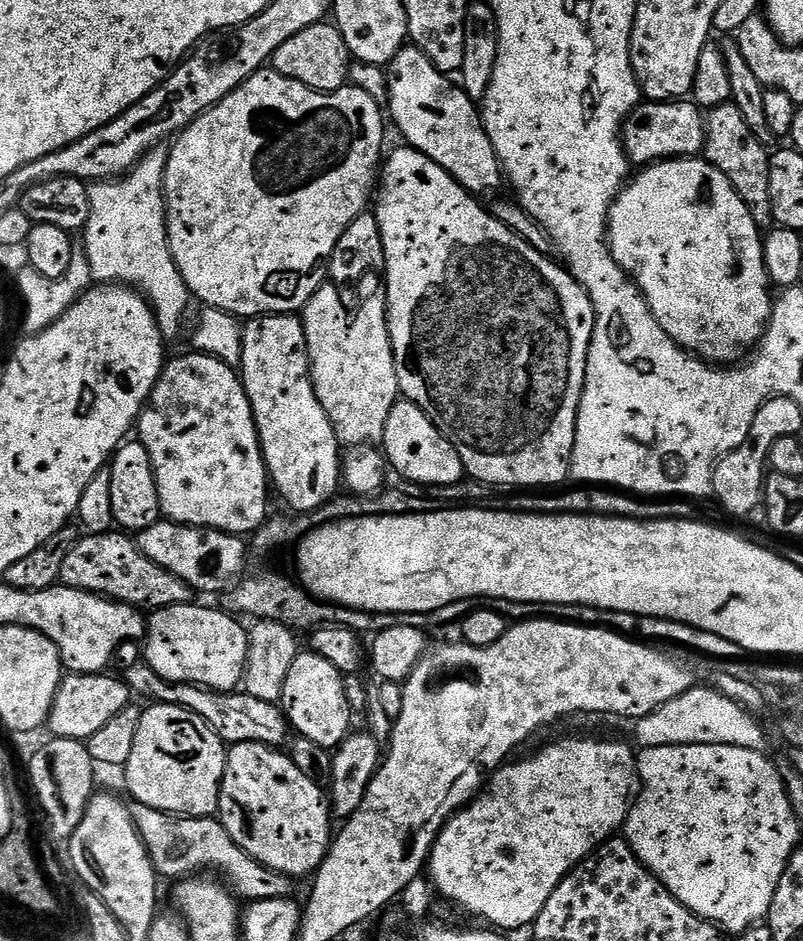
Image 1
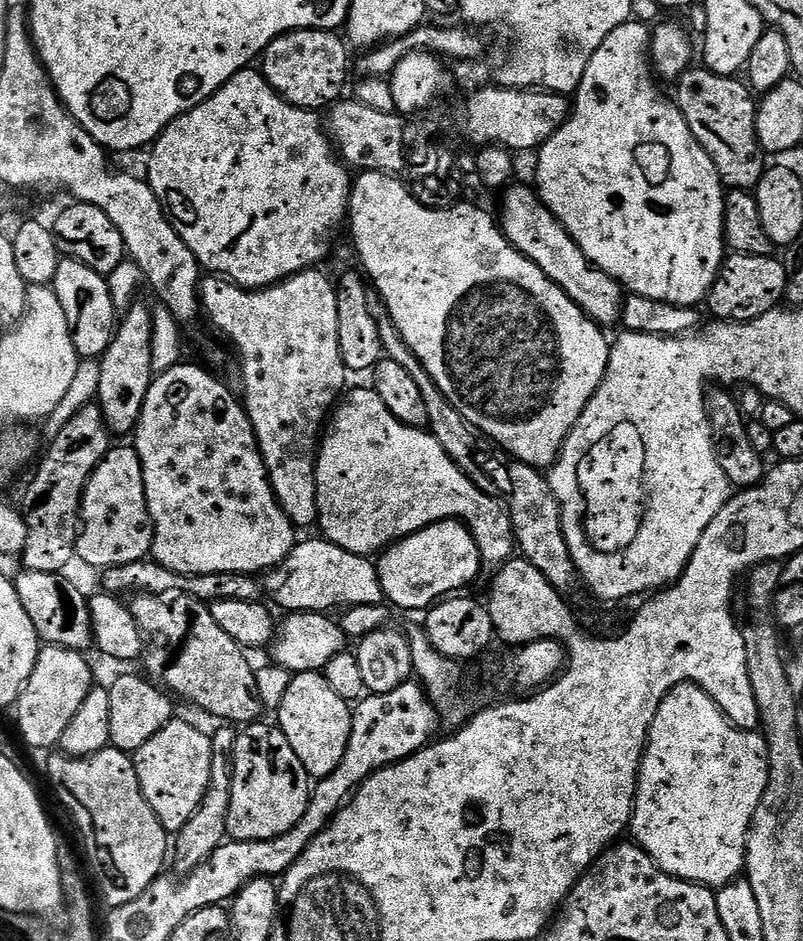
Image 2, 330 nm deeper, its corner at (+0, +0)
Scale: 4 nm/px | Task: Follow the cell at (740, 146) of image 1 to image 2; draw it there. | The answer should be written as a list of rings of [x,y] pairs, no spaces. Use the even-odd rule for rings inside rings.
[[[693,66],[681,74],[675,88],[674,103],[686,118],[694,138],[710,154],[721,181],[732,190],[755,189],[766,167],[766,153],[756,133],[758,100],[751,87],[736,76],[719,76],[709,68]]]

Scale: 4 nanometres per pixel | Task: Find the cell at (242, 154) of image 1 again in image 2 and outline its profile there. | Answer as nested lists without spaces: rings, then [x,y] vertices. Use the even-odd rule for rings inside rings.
[[[249,66],[243,68],[230,82],[226,82],[206,102],[202,102],[194,110],[182,114],[173,124],[168,125],[164,132],[151,145],[152,157],[148,160],[148,173],[146,179],[154,190],[154,194],[160,199],[160,204],[168,213],[175,224],[182,242],[190,246],[190,250],[198,258],[201,269],[212,274],[219,274],[227,278],[233,284],[239,284],[241,288],[266,288],[287,280],[289,276],[296,276],[300,272],[307,272],[320,266],[320,263],[328,256],[332,248],[332,239],[340,227],[345,227],[350,216],[352,202],[353,173],[348,164],[342,162],[334,147],[334,140],[326,131],[325,121],[319,120],[315,111],[299,108],[290,102],[286,102],[268,85],[263,71]]]

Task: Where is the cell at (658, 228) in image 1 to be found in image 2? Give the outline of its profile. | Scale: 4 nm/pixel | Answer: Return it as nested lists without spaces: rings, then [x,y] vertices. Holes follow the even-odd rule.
[[[639,19],[627,20],[618,30],[610,30],[606,34],[606,42],[598,46],[598,50],[590,58],[586,66],[586,74],[577,86],[572,104],[572,115],[562,127],[549,138],[538,150],[540,156],[536,160],[536,181],[541,200],[558,218],[562,227],[572,235],[574,242],[588,255],[588,261],[610,274],[631,295],[642,298],[654,298],[658,302],[670,302],[674,306],[696,308],[703,305],[712,293],[716,279],[726,259],[726,239],[724,236],[724,197],[725,185],[722,183],[718,170],[706,154],[706,150],[694,138],[686,118],[680,108],[671,99],[664,100],[660,93],[657,77],[650,63],[652,50],[652,33],[649,25],[639,24]]]

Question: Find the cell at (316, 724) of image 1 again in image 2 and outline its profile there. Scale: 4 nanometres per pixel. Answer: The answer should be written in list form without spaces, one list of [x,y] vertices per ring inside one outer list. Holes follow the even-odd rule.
[[[323,672],[293,675],[290,690],[286,690],[286,698],[282,698],[282,706],[278,709],[278,727],[286,734],[286,742],[294,746],[294,754],[298,754],[313,781],[319,782],[334,774],[338,762],[342,762],[352,733],[352,714],[353,709],[334,694]]]

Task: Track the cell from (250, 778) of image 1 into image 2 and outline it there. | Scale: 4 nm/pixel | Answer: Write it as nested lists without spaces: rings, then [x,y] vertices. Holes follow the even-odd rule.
[[[275,723],[249,724],[232,747],[232,793],[228,811],[228,836],[232,840],[273,840],[289,832],[306,814],[312,801],[314,781],[306,766],[286,742],[286,734]]]

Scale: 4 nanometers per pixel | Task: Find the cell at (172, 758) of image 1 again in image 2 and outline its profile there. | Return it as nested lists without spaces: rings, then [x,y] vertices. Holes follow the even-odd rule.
[[[173,718],[146,742],[146,746],[135,752],[132,765],[138,774],[142,794],[165,832],[181,832],[208,793],[212,778],[212,736],[180,718]]]

